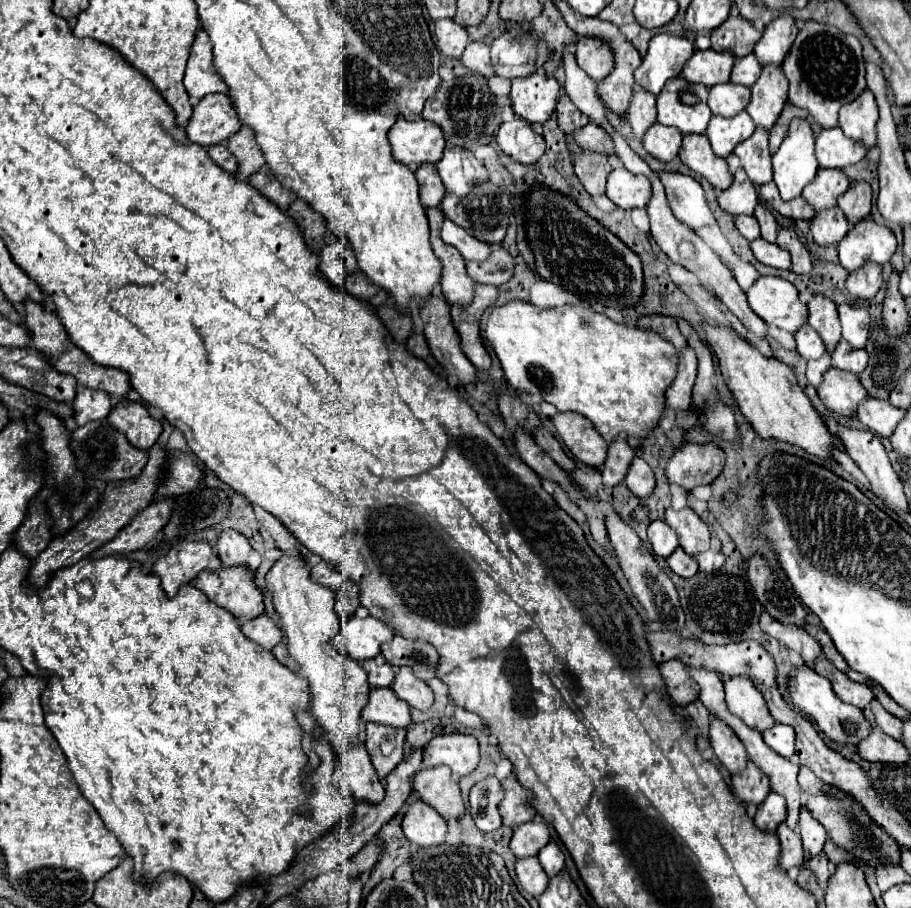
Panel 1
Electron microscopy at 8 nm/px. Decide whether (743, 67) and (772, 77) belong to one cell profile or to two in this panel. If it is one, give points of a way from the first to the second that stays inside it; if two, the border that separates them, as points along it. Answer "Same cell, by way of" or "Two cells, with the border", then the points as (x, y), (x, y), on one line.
Two cells, with the border (750, 87), (752, 87), (756, 83), (756, 80), (758, 80), (758, 78), (760, 77), (763, 67)

